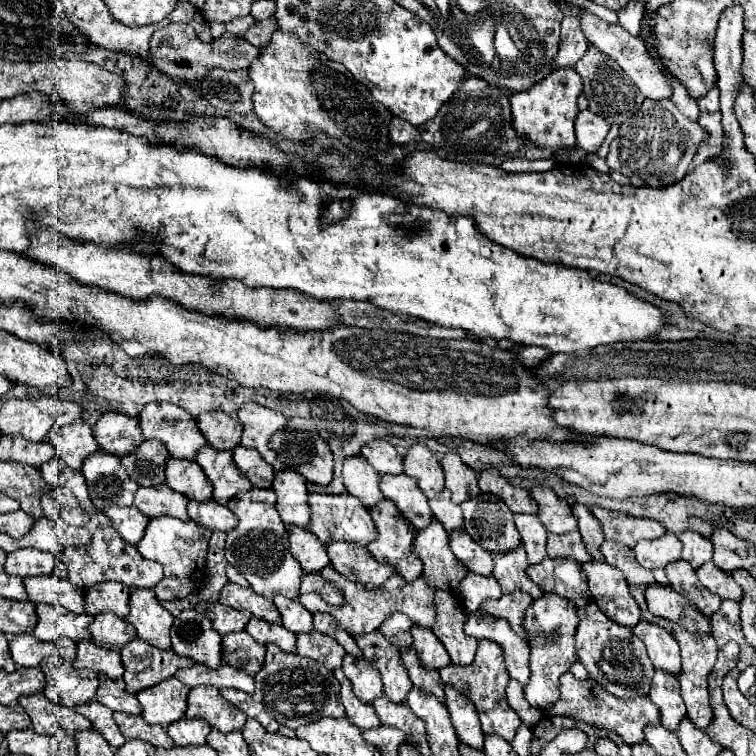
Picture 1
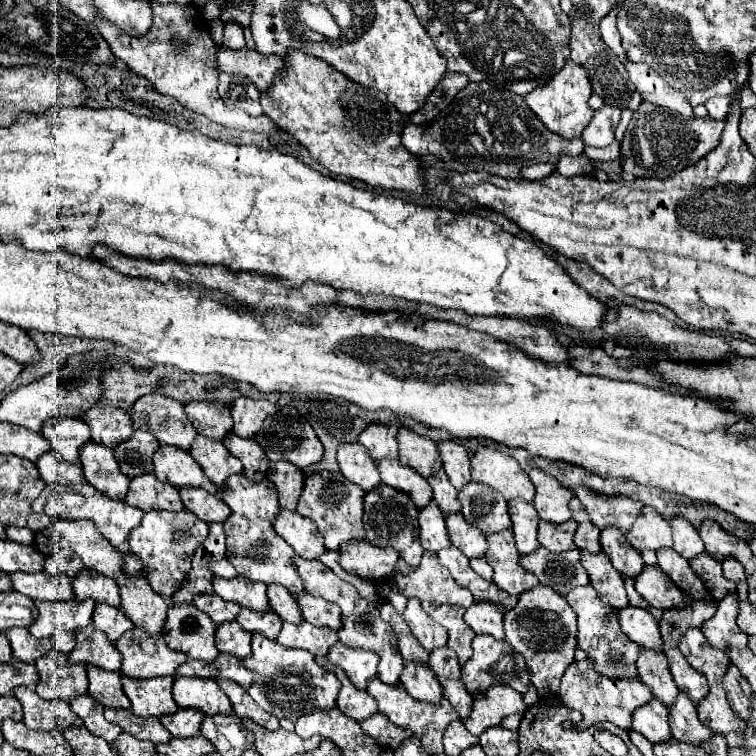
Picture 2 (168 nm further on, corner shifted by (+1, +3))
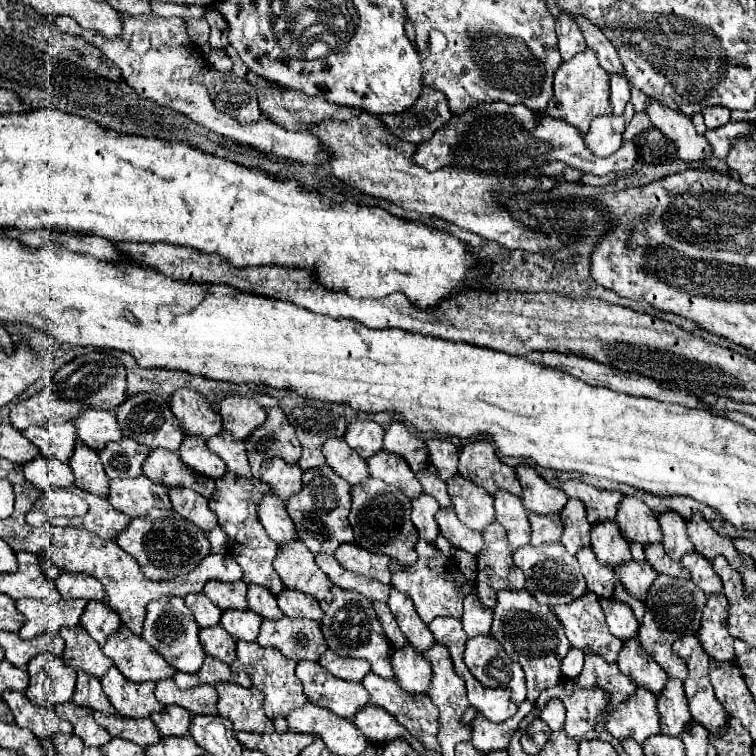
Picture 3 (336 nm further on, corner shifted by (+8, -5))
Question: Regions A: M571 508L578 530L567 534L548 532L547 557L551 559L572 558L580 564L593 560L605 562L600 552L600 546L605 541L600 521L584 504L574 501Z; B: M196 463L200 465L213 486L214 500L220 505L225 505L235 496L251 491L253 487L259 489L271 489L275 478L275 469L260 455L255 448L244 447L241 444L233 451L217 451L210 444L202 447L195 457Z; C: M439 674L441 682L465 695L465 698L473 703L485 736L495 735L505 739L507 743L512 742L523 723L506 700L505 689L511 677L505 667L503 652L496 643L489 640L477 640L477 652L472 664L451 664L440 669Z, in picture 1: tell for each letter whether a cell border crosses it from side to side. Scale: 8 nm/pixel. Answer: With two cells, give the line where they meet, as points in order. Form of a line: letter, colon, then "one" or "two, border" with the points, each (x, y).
A: two, border (578, 529), (587, 553), (593, 559)
B: two, border (231, 451), (235, 467), (253, 486)
C: one

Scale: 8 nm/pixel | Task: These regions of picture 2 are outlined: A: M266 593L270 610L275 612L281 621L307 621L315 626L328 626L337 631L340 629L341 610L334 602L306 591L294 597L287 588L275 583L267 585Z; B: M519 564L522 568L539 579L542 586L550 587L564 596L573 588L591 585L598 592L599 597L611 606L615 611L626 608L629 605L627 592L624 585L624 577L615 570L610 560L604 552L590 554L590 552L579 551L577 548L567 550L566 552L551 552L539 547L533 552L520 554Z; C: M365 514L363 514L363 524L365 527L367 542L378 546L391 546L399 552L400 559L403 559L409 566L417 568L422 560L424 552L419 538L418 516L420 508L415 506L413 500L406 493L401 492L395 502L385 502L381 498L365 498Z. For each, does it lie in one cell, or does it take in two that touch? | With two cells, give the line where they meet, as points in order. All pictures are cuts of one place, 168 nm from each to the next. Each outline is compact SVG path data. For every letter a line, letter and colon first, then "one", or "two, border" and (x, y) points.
A: two, border (296, 597), (295, 603), (303, 620)
B: two, border (581, 551), (580, 563), (589, 578), (590, 584)
C: one

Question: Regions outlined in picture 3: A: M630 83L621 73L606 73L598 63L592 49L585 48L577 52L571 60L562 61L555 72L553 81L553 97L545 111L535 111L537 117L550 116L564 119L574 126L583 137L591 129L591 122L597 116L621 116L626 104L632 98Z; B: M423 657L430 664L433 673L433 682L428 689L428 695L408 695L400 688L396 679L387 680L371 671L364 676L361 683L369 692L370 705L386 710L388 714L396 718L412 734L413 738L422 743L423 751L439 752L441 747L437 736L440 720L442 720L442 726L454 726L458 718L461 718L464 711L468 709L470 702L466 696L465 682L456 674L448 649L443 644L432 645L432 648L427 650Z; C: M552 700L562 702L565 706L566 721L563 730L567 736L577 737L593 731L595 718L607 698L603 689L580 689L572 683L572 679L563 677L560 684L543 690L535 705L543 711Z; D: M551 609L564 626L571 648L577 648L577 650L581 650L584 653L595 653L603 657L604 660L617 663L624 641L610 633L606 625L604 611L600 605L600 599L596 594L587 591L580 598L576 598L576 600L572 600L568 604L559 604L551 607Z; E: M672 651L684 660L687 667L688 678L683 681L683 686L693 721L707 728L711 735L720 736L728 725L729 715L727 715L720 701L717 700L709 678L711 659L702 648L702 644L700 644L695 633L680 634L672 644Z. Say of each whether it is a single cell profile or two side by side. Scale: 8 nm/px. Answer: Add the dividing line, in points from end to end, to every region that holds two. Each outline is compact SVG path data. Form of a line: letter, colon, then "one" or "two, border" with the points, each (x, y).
A: two, border (609, 74), (608, 100), (610, 103), (610, 113)
B: two, border (426, 695), (437, 707), (440, 719)
C: one
D: one
E: one

